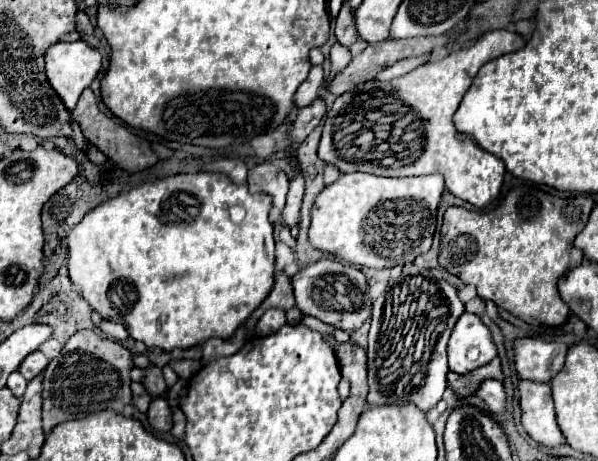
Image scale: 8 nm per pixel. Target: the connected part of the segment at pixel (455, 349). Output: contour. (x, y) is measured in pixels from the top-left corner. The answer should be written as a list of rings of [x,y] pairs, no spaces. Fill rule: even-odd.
[[[463,313],[453,327],[447,343],[449,371],[465,375],[497,357],[491,331],[473,313]]]

